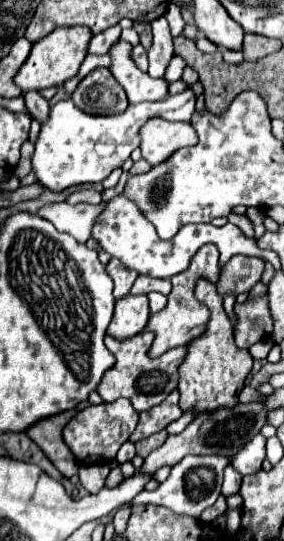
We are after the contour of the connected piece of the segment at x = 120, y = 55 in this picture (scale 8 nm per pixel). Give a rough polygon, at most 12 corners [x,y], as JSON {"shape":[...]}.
{"shape":[[119,40],[109,68],[129,104],[163,100],[165,80],[141,72],[131,44]]}

